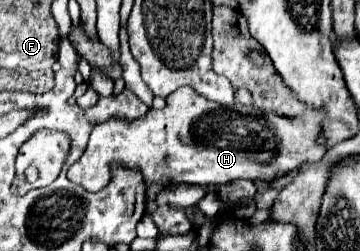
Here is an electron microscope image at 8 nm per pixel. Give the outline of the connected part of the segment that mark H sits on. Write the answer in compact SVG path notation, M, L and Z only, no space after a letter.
M183 87L175 91L175 95L167 97L165 109L157 111L151 109L139 123L135 121L121 121L109 119L107 123L93 129L89 137L89 145L83 157L69 167L67 179L81 185L87 191L99 191L111 179L111 161L117 161L125 167L137 167L143 171L145 183L195 183L195 185L221 185L231 183L237 179L251 179L251 181L275 181L287 175L297 173L307 163L317 163L325 155L325 147L317 143L319 137L319 119L323 115L313 109L305 109L295 117L283 117L273 111L263 111L255 105L221 105L195 95L191 87Z

